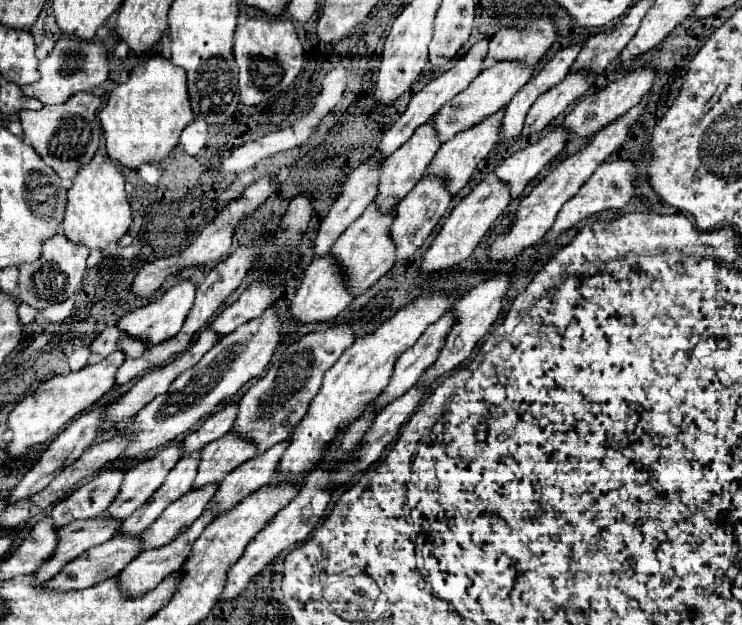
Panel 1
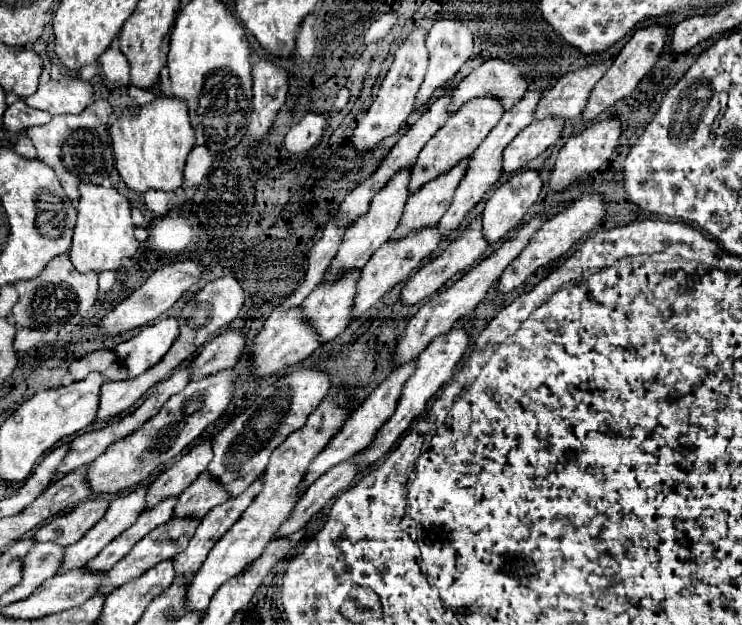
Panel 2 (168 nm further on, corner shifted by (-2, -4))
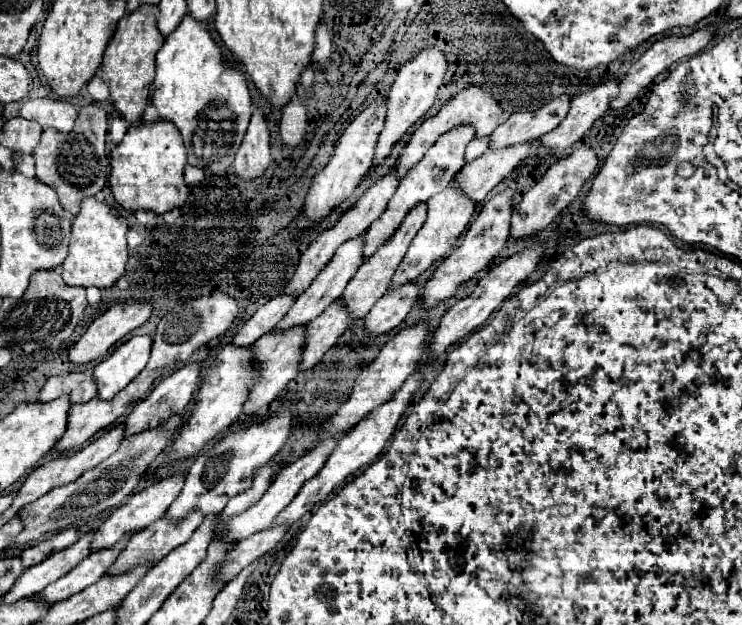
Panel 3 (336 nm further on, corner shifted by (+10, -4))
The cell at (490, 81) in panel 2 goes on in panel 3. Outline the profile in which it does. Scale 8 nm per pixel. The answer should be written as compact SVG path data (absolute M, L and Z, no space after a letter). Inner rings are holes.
M470 86L466 88L464 92L460 92L454 100L450 100L446 106L442 106L442 110L432 116L432 118L426 118L422 124L416 126L416 132L412 134L408 146L404 148L400 160L398 160L398 168L396 168L396 178L398 182L404 178L404 174L408 174L408 170L412 170L412 166L416 166L416 162L420 162L420 158L424 158L428 146L432 146L432 142L436 142L436 138L440 138L440 134L446 134L448 130L456 128L456 126L472 126L476 130L476 136L478 138L484 138L484 136L490 136L494 132L494 128L498 128L510 114L508 112L502 112L502 108L498 106L498 102L484 92L484 88L480 86Z

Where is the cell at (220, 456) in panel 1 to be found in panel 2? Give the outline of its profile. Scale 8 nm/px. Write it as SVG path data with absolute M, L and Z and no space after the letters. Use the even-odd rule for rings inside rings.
M208 472L200 474L184 494L180 494L178 504L174 508L174 516L194 516L194 518L204 518L204 514L216 506L228 500L228 494L224 494L224 486L220 482L208 482Z

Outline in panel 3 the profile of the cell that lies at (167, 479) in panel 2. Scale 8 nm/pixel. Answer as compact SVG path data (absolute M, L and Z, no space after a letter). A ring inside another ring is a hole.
M184 474L172 476L172 478L168 478L168 480L160 480L160 482L152 484L152 486L148 486L148 488L144 488L142 492L132 494L132 496L126 500L126 504L118 506L118 508L112 512L112 516L106 518L106 520L100 524L100 528L98 528L98 532L96 532L96 536L94 536L94 540L92 540L90 552L106 550L108 546L114 546L116 542L124 540L128 534L140 532L140 530L148 528L152 522L156 522L158 518L162 518L164 512L168 510L168 506L174 502L174 498L180 494L180 486L184 486Z

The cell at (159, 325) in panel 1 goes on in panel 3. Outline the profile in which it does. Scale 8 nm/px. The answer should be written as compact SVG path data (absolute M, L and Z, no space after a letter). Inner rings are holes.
M132 336L120 344L110 356L106 356L94 368L100 400L112 400L122 388L126 388L148 364L150 358L150 336Z

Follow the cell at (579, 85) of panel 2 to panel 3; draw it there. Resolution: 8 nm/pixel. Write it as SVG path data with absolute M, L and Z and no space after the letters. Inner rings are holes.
M560 96L536 112L512 114L502 126L490 134L490 148L508 148L516 142L534 142L542 134L552 132L570 108L568 96Z

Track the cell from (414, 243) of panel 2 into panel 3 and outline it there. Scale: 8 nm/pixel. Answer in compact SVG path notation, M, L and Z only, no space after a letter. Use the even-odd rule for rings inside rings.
M334 300L324 314L320 314L316 320L312 320L306 326L306 338L302 346L302 360L298 366L298 372L314 368L322 356L336 346L338 338L344 334L350 318L344 306L340 306L340 300Z

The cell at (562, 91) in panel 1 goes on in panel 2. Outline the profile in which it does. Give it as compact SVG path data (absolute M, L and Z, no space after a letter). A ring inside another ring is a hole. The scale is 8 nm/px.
M544 118L544 122L532 122L526 126L504 150L504 172L520 170L528 166L538 154L542 154L548 146L556 144L564 128L560 118Z

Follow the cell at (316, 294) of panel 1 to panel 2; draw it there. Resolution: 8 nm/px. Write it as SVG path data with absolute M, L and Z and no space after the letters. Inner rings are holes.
M278 306L264 322L264 328L252 342L256 376L268 376L282 370L284 366L294 366L302 362L318 346L320 346L320 338L316 338L316 330L312 330L308 322L304 322L304 316L300 314L300 306L296 306L294 310L284 310L282 306Z

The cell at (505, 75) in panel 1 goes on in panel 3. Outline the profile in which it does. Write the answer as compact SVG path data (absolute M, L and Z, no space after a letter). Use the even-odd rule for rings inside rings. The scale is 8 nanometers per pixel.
M458 126L458 128L442 134L440 140L426 152L426 156L406 174L406 178L400 182L396 194L390 198L386 212L376 222L372 222L372 226L366 232L364 246L362 246L362 262L366 262L372 252L376 252L384 242L388 242L388 238L394 234L396 228L400 228L400 222L404 222L404 218L408 216L408 210L412 210L412 206L416 206L420 202L428 202L428 198L432 198L432 194L438 194L440 190L444 190L450 184L454 174L458 174L460 168L466 164L464 150L466 150L466 144L472 140L472 136L474 136L474 132L470 126Z

